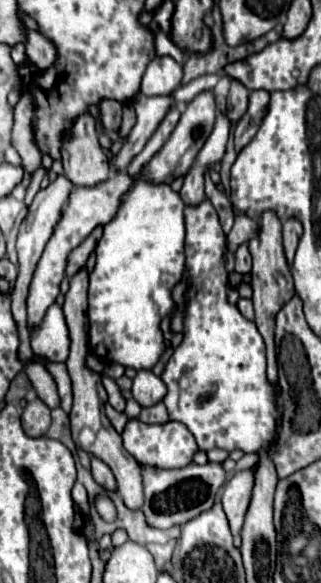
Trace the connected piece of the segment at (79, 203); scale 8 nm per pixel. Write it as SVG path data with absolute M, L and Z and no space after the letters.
M119 172L119 174L109 176L109 180L97 184L93 188L73 188L71 190L69 200L67 200L67 204L61 210L61 218L59 218L59 222L57 222L57 226L53 230L53 236L49 238L49 242L45 246L45 252L43 252L43 256L41 256L37 268L35 268L33 280L31 280L29 298L27 298L27 314L29 314L27 322L29 322L29 328L37 326L43 320L47 308L55 302L55 298L59 294L59 284L65 278L67 254L75 246L79 246L91 234L91 230L95 226L107 224L115 216L115 212L117 212L117 208L121 204L121 196L129 188L131 188L131 178L127 176L127 172Z

